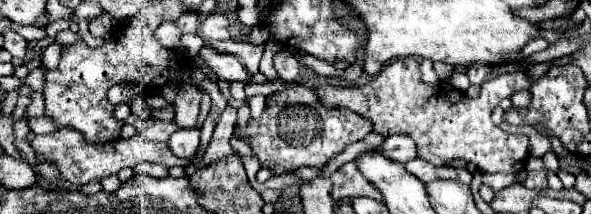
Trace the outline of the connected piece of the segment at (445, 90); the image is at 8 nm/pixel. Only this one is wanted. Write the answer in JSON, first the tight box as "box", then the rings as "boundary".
{"box":[317,58,531,174],"boundary":[[[401,58],[391,64],[387,64],[379,76],[375,76],[371,82],[353,86],[353,88],[341,88],[341,86],[323,86],[317,90],[319,100],[351,100],[351,106],[355,112],[359,112],[363,118],[371,120],[373,132],[381,136],[393,136],[393,134],[407,134],[409,138],[415,140],[417,144],[417,154],[419,158],[431,162],[433,166],[445,166],[451,160],[465,160],[473,162],[477,170],[483,174],[519,174],[525,170],[527,158],[529,158],[529,138],[523,134],[507,134],[499,126],[493,124],[491,114],[493,110],[501,104],[503,98],[511,98],[519,90],[529,90],[531,88],[531,78],[525,72],[507,72],[497,78],[485,80],[481,84],[481,92],[477,98],[469,98],[461,90],[453,88],[449,82],[437,82],[429,84],[421,78],[421,64],[415,58]]]}

